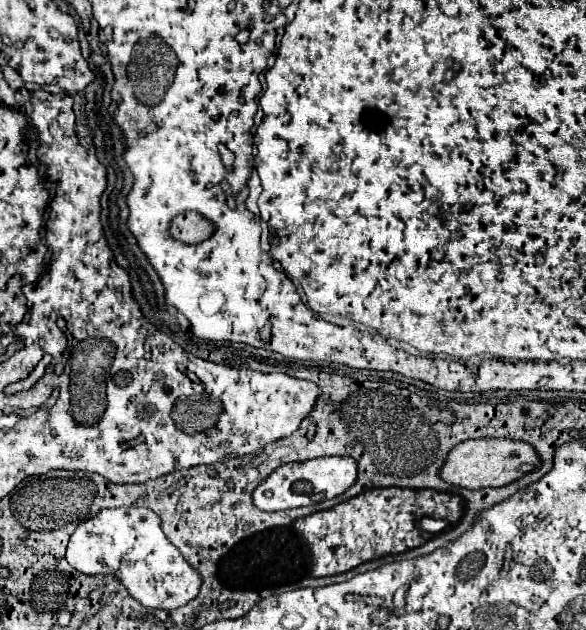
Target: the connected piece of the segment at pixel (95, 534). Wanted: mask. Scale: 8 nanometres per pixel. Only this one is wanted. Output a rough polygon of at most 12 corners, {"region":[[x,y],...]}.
{"region":[[148,508],[100,510],[70,536],[82,574],[110,566],[134,600],[172,610],[200,574]]}

